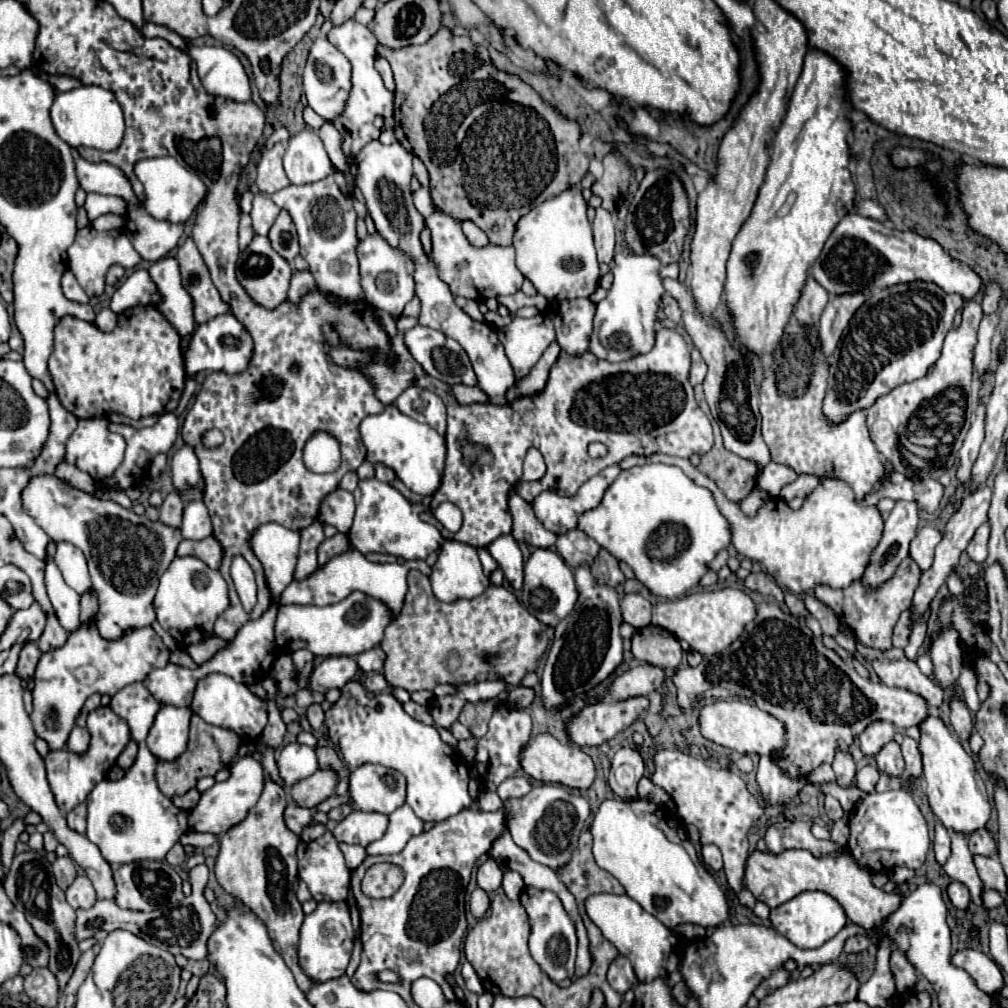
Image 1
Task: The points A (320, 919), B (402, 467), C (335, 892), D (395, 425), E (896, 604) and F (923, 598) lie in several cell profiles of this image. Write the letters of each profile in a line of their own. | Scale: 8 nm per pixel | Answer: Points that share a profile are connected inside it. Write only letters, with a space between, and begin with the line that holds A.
A
B D
C
E
F

